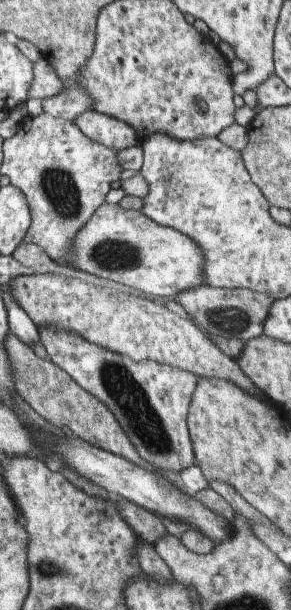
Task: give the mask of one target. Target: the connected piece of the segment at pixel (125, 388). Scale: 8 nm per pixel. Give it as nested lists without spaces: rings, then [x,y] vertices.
[[[52,326],[37,329],[47,359],[113,415],[147,466],[180,473],[195,464],[186,414],[199,376],[150,360],[130,361]]]

